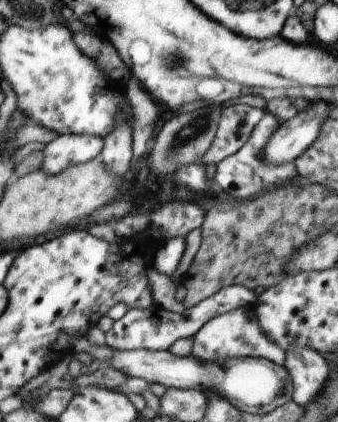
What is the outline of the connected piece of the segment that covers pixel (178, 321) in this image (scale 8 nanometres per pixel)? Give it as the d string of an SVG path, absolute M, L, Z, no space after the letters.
M233 285L227 286L227 288L221 288L213 295L205 298L205 300L201 300L201 302L199 302L196 306L186 308L183 313L175 313L156 306L151 306L151 308L147 308L147 310L143 310L143 308L128 308L127 314L125 314L121 320L116 320L113 326L111 326L111 329L105 332L105 344L113 350L119 350L119 352L141 349L152 351L169 351L169 347L173 344L173 342L175 342L175 340L178 340L179 338L194 337L212 318L221 316L222 314L227 314L227 312L231 312L231 310L237 310L237 308L241 308L241 306L255 304L256 297L257 296L254 291L249 290L246 286Z

